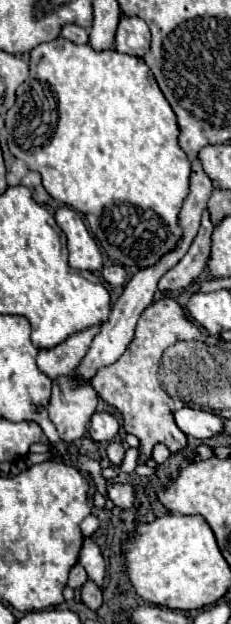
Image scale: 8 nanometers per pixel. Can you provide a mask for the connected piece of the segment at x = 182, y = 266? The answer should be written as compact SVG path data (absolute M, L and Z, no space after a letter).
M208 210L202 216L202 224L200 230L190 246L190 250L182 256L182 260L170 268L158 282L158 290L166 292L166 290L182 290L186 286L192 284L194 278L198 278L198 274L206 268L206 262L210 258L210 246L212 246L212 230L214 226L210 224L210 216Z

